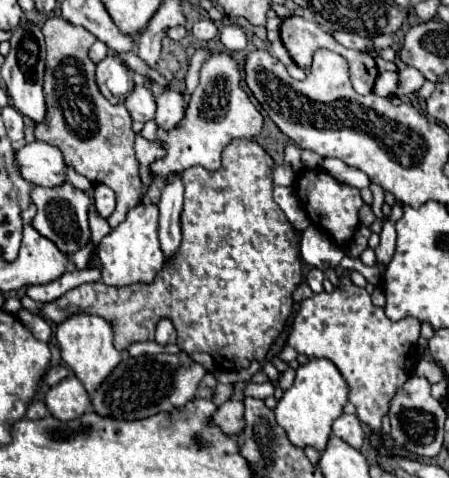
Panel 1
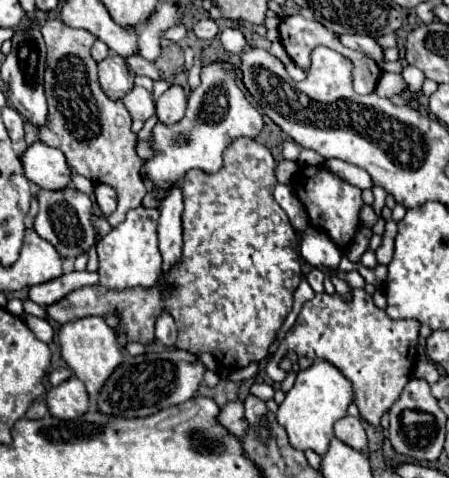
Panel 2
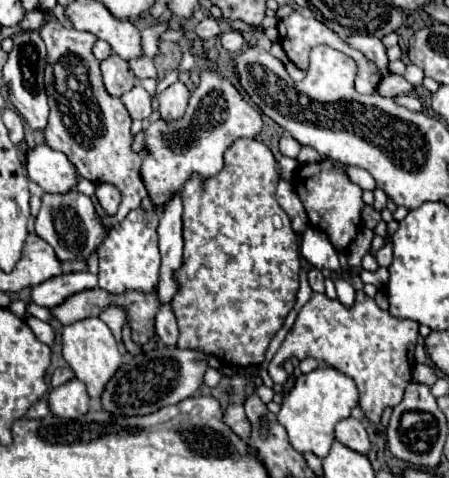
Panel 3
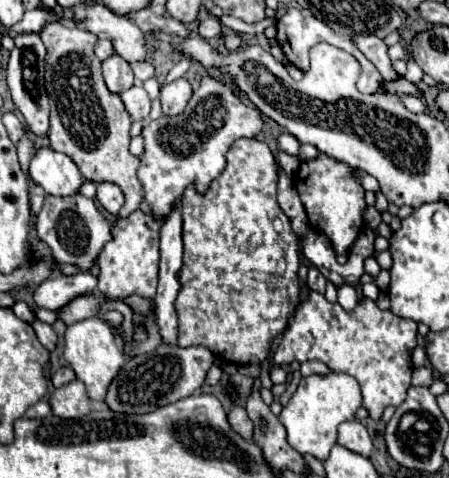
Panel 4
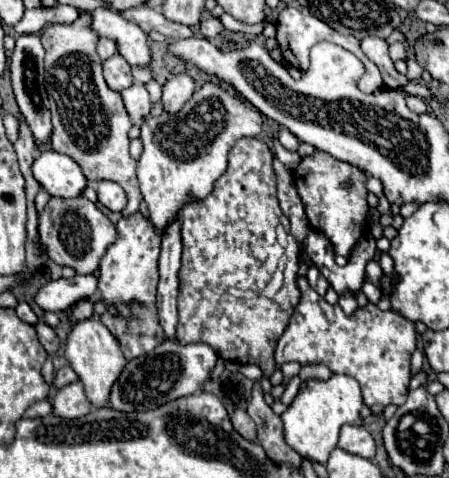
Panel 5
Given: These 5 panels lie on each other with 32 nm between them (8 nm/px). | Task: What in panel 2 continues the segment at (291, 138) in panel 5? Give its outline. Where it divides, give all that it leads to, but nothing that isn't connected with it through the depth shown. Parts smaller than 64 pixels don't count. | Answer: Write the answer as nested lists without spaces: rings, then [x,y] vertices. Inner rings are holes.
[[[286,138],[284,142],[282,142],[282,154],[284,154],[284,158],[288,158],[288,160],[298,160],[298,154],[300,154],[300,146],[292,140],[292,138]]]

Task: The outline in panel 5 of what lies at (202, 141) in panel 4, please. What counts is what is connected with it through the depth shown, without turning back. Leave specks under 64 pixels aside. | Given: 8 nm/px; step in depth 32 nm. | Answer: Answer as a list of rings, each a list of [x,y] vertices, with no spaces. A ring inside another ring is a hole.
[[[212,82],[196,90],[180,112],[146,116],[142,122],[144,150],[138,160],[138,180],[152,226],[162,234],[186,204],[204,200],[214,190],[214,182],[226,172],[228,152],[236,140],[258,136],[260,130],[262,114]]]

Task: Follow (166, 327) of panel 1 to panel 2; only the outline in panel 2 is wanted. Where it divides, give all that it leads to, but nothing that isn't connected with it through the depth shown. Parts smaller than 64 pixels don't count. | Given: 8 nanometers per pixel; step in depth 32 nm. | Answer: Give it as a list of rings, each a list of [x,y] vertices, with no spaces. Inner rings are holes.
[[[162,312],[156,320],[156,340],[162,342],[164,346],[174,346],[176,336],[178,336],[178,330],[176,330],[174,318],[168,312]]]

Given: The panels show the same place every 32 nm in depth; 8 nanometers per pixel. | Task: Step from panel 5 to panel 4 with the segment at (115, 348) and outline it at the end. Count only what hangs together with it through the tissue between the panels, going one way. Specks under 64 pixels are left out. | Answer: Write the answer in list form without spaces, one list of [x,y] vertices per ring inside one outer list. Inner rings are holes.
[[[88,318],[88,320],[68,326],[66,338],[64,338],[64,358],[76,372],[78,380],[84,382],[88,398],[96,400],[96,402],[104,402],[110,382],[118,376],[120,368],[126,362],[122,350],[118,350],[118,346],[116,346],[112,330],[100,318]]]

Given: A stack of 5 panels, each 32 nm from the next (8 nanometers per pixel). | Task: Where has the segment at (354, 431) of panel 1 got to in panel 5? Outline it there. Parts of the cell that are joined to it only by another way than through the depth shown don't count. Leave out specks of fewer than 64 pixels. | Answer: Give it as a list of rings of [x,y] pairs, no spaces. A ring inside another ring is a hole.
[[[344,426],[340,430],[338,448],[342,448],[344,452],[350,452],[350,454],[368,458],[368,460],[372,460],[374,454],[376,454],[376,444],[374,444],[370,432],[366,428],[362,428],[362,426],[360,428]]]

